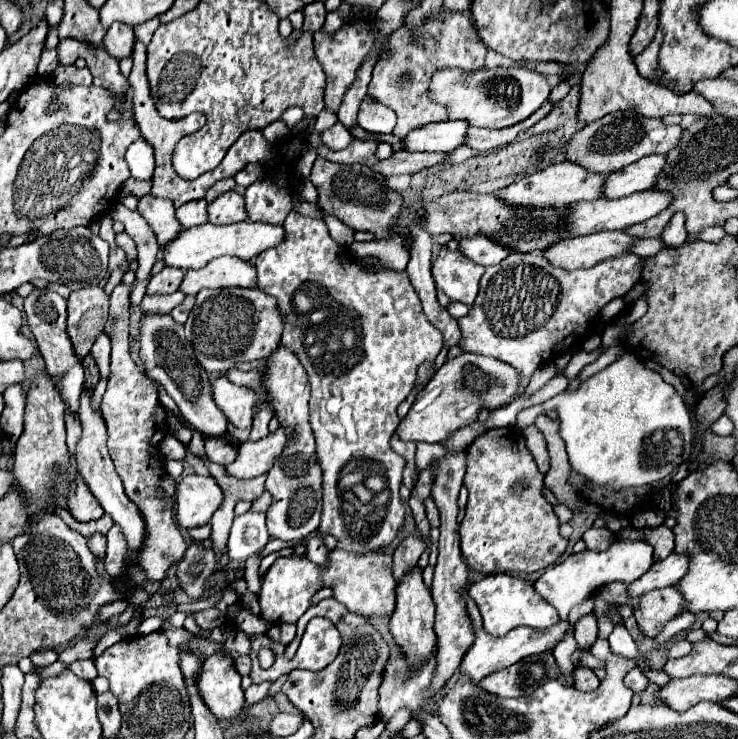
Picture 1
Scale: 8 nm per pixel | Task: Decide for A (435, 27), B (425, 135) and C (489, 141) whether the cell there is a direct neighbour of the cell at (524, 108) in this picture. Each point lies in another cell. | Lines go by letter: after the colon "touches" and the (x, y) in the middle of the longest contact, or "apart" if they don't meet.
A: touches (447, 68)
B: touches (461, 119)
C: touches (510, 125)

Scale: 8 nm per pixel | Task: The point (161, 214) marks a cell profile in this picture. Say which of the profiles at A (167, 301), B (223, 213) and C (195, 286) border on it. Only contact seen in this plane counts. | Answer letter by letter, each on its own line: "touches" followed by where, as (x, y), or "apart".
A: apart
B: apart
C: apart

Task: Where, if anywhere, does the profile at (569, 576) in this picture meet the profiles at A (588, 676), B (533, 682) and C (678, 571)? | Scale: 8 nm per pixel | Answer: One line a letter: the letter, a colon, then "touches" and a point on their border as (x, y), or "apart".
A: apart
B: apart
C: touches (642, 575)

